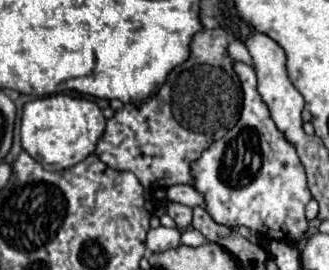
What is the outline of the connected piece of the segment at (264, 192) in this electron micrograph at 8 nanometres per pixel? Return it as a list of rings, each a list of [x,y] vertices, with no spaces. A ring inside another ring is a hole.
[[[234,62],[234,72],[238,74],[244,92],[240,120],[224,138],[212,142],[192,164],[196,178],[194,188],[204,194],[206,210],[218,224],[248,226],[270,240],[298,242],[308,228],[304,208],[312,200],[304,166],[270,120],[270,112],[256,90],[254,68],[244,62]]]

